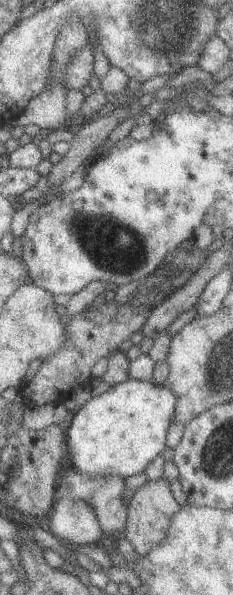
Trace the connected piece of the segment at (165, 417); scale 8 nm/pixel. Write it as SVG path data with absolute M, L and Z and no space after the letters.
M125 379L120 383L114 384L110 386L105 392L99 394L98 396L93 396L90 400L87 400L81 408L75 411L71 423L69 427L64 431L64 445L66 446L66 463L71 465L71 468L79 471L80 473L86 474L90 477L104 477L115 475L121 477L122 479L127 478L127 476L131 476L132 474L137 474L137 472L141 472L144 468L159 454L159 452L163 452L165 448L165 435L167 434L167 428L169 428L169 424L172 423L172 414L174 411L176 396L173 394L165 385L154 385L149 381L142 381L137 379Z

